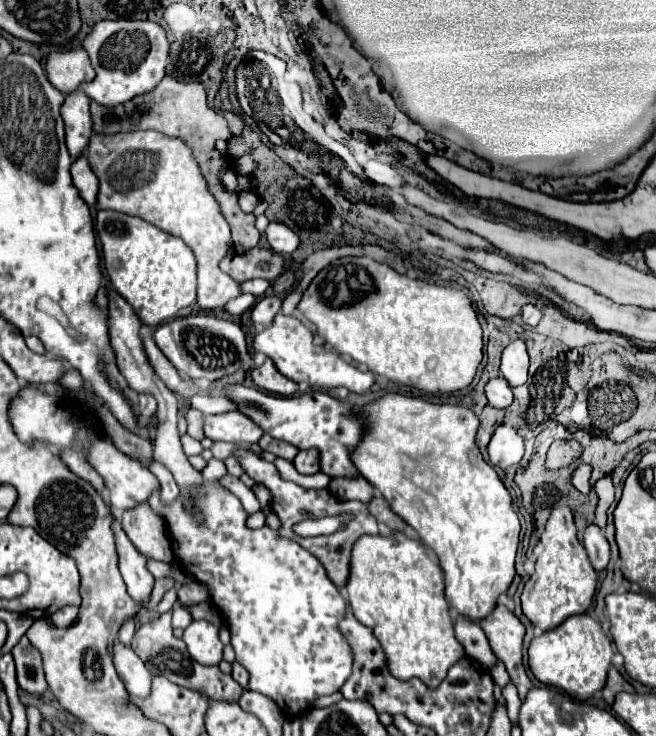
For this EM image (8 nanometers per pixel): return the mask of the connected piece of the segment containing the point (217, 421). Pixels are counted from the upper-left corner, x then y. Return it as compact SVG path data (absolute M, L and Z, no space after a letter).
M239 411L207 415L203 426L204 434L211 441L253 445L261 439L263 431L249 417Z

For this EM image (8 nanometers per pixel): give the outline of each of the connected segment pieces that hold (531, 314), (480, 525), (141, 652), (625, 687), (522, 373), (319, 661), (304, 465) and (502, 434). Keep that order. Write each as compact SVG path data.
M523 305L521 307L521 317L523 317L525 325L535 327L541 321L541 311L535 305Z
M389 393L363 409L363 415L369 419L369 431L353 451L355 467L373 487L383 493L393 511L419 533L421 541L433 549L445 575L445 595L451 601L453 611L475 621L483 619L493 611L499 595L509 589L515 577L513 565L521 523L511 507L509 491L501 483L495 469L483 461L475 443L479 427L477 415L461 405L429 403L421 397L401 393Z
M171 611L159 615L159 619L153 619L153 621L141 625L135 631L131 647L139 655L139 659L145 663L145 667L149 667L149 671L153 675L165 675L169 681L173 681L173 683L177 683L181 687L199 691L203 695L209 695L211 699L221 699L221 701L235 701L243 693L243 687L231 675L221 673L219 667L203 667L195 659L191 659L189 655L185 655L185 643L183 643L183 639L177 639L173 635Z
M611 667L611 669L609 669L609 677L607 677L607 685L605 685L605 689L603 689L603 699L605 699L605 703L613 705L615 695L621 693L621 691L633 693L635 689L631 687L631 683L627 683L627 681L623 679L623 675L621 675L615 667Z
M515 339L503 351L501 377L505 377L511 387L517 387L527 381L527 369L529 369L529 355L527 355L525 341Z
M217 481L205 483L197 489L195 513L183 509L183 499L179 497L171 507L163 507L159 495L151 499L151 509L165 517L167 531L171 535L175 559L189 571L197 581L205 583L211 593L211 601L221 609L231 631L231 645L235 649L237 661L249 671L249 689L271 697L285 713L287 719L299 717L313 701L321 695L331 695L341 689L345 679L351 675L353 653L349 643L341 635L337 623L345 617L345 601L341 591L331 583L325 569L317 559L305 551L299 543L289 539L279 539L277 531L269 527L249 529L245 527L247 513L241 501L223 489Z
M299 451L297 457L293 459L293 465L299 473L319 473L319 461L317 461L317 451Z
M509 425L497 427L491 441L489 441L489 447L487 447L491 465L501 467L501 469L517 465L521 461L521 457L523 457L523 451L525 451L523 439Z

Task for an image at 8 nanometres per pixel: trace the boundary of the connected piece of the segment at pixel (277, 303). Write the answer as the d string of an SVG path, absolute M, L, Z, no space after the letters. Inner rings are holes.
M265 295L263 299L259 299L255 303L255 307L251 311L251 319L253 319L253 323L267 327L273 321L273 317L279 313L279 309L281 309L281 299L275 295Z

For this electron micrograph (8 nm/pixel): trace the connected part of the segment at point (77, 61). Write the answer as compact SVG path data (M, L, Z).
M73 45L63 51L53 51L47 55L47 77L61 91L77 91L83 81L93 81L95 71L89 63L87 51L81 45Z

